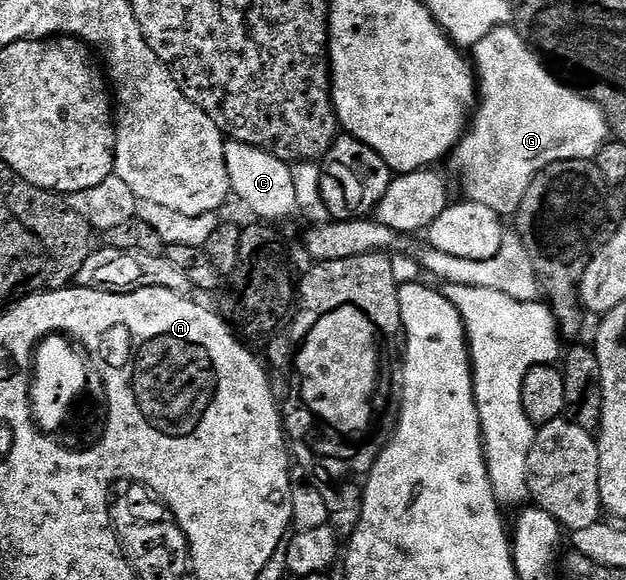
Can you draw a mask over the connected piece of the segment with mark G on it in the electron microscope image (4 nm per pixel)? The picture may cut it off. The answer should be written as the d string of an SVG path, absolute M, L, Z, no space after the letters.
M515 27L496 28L490 34L486 34L486 38L482 38L482 42L478 42L475 48L471 49L470 60L474 65L478 81L478 103L470 117L470 130L465 131L464 135L460 137L460 141L456 143L455 148L452 149L450 161L452 160L457 174L460 175L460 184L464 187L465 192L463 195L467 199L478 202L482 206L490 206L490 210L494 210L501 218L512 218L519 212L522 206L522 198L526 198L526 190L530 190L530 182L534 182L534 178L543 168L548 168L551 164L557 164L563 160L592 160L598 154L598 150L610 138L608 120L594 100L588 100L581 96L576 89L569 88L567 84L557 80L546 67L545 61L537 55L531 44L522 39Z

